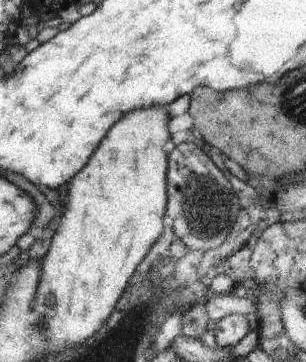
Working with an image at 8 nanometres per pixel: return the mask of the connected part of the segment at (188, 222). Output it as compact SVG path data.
M194 142L175 145L167 156L166 174L167 208L166 215L172 219L174 235L192 249L208 251L216 249L226 241L232 231L232 223L238 215L239 199L232 184L214 161Z

